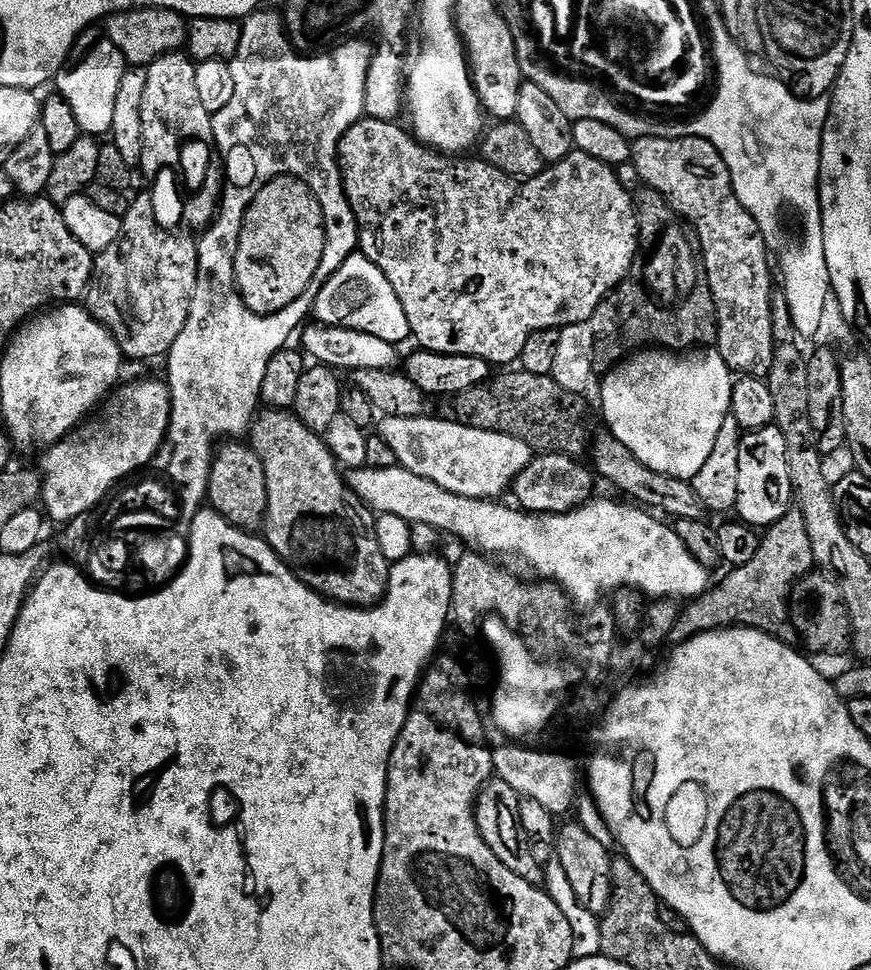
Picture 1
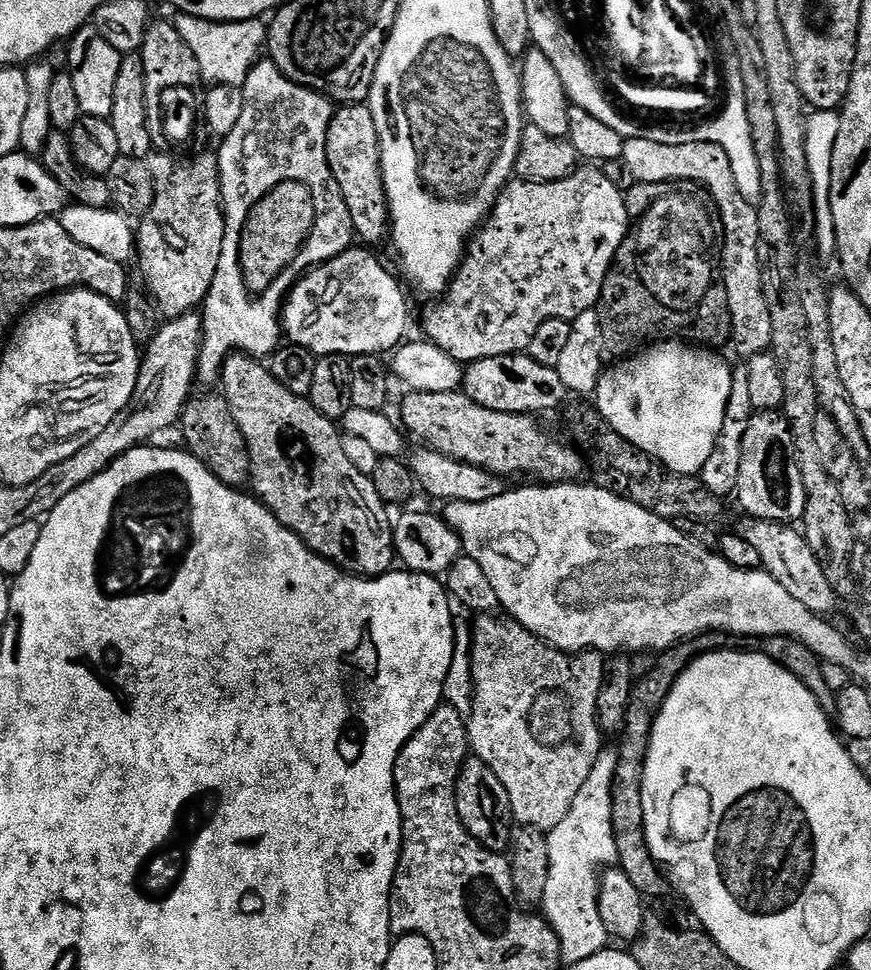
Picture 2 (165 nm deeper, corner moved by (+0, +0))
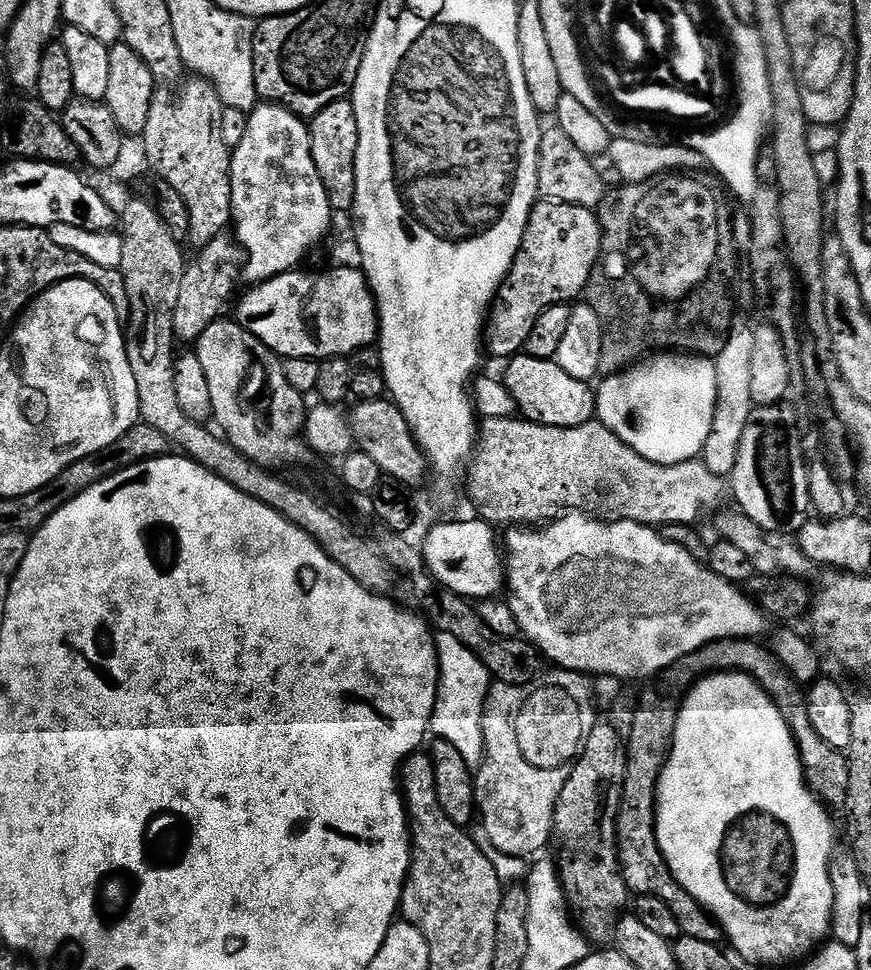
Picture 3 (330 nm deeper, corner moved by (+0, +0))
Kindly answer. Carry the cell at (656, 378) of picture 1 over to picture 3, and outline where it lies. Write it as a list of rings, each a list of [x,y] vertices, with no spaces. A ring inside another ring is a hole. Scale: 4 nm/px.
[[[663,352],[645,357],[600,383],[597,419],[636,453],[662,465],[681,464],[703,453],[713,429],[717,402],[717,370],[713,359]]]

